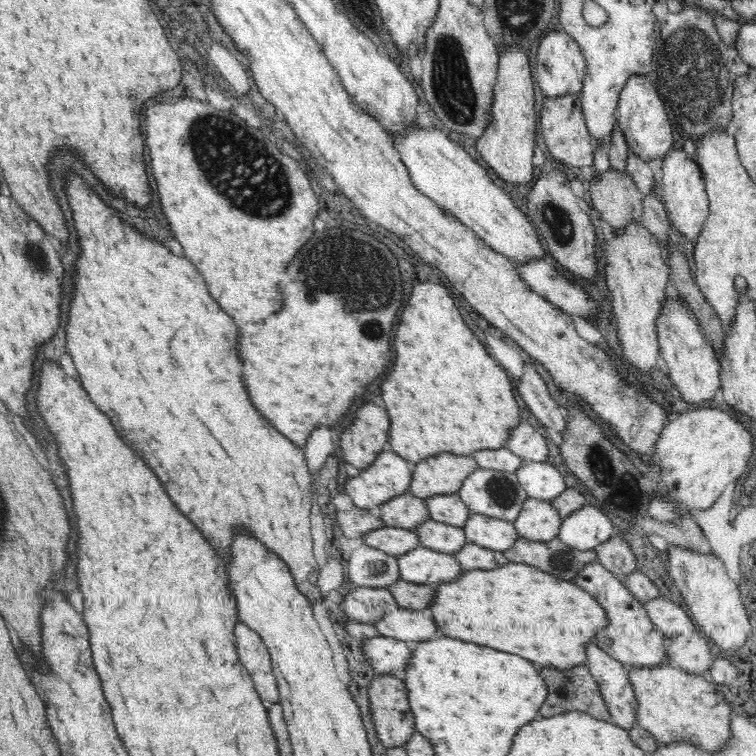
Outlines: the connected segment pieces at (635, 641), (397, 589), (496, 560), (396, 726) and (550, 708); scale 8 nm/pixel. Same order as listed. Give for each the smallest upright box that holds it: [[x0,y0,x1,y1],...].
[[575,561,669,668],[387,579,435,611],[452,543,509,570],[367,675,416,748],[537,663,611,721]]

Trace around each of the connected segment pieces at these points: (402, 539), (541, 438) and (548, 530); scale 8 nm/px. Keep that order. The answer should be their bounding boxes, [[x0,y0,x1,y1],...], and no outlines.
[[363,525,420,557],[505,423,548,462],[513,497,562,543]]

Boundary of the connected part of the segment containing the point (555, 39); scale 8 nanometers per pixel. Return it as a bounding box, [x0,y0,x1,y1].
[534,24,586,98]

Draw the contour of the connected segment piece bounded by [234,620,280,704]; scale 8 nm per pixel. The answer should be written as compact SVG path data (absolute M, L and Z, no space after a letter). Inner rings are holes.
M240 620L235 624L234 636L240 662L250 673L259 698L265 703L278 704L278 684L273 676L271 658L263 639Z

